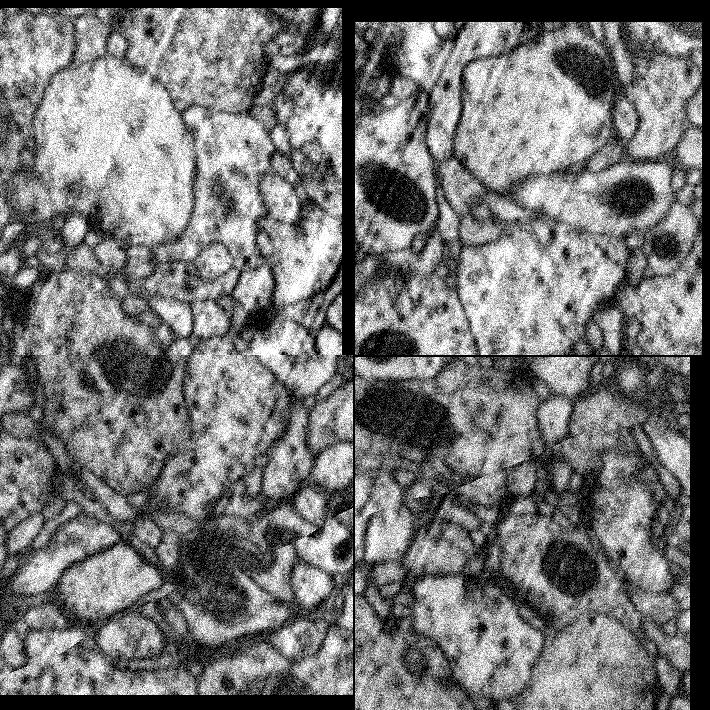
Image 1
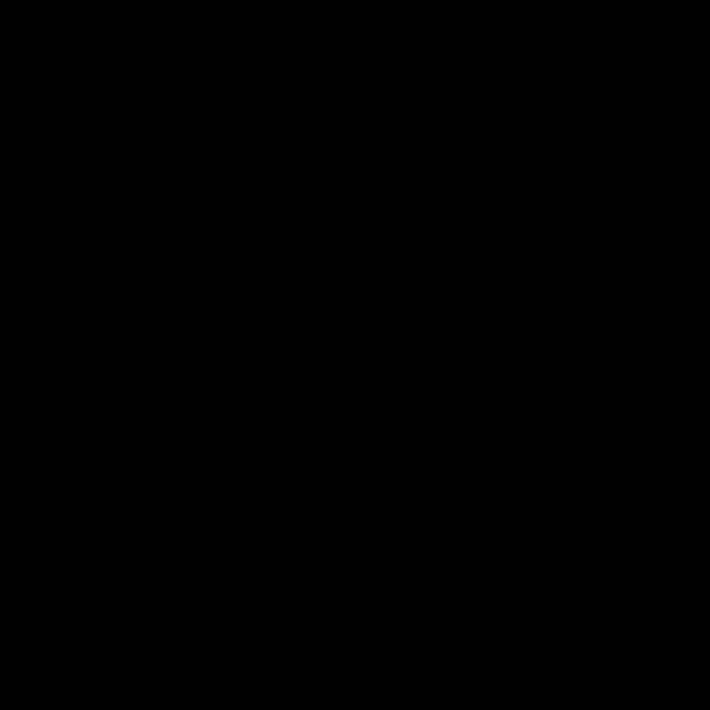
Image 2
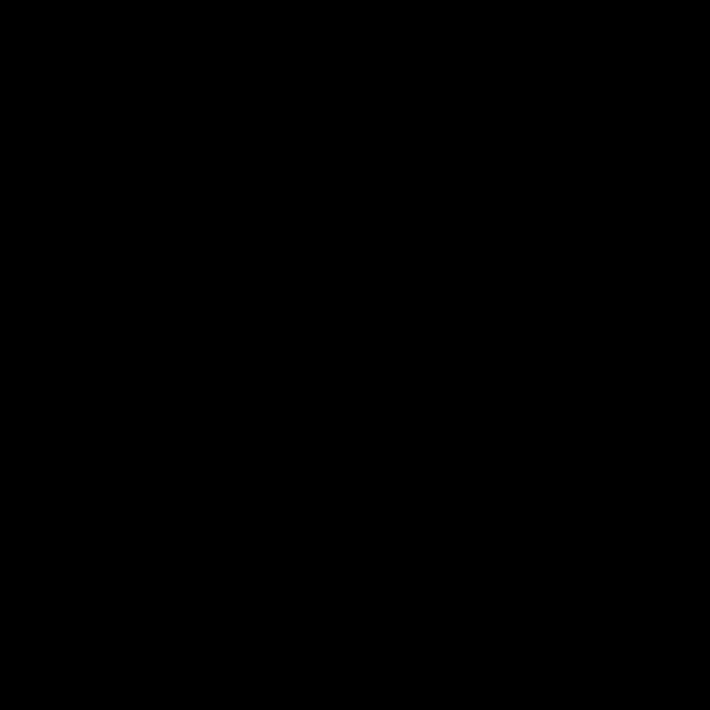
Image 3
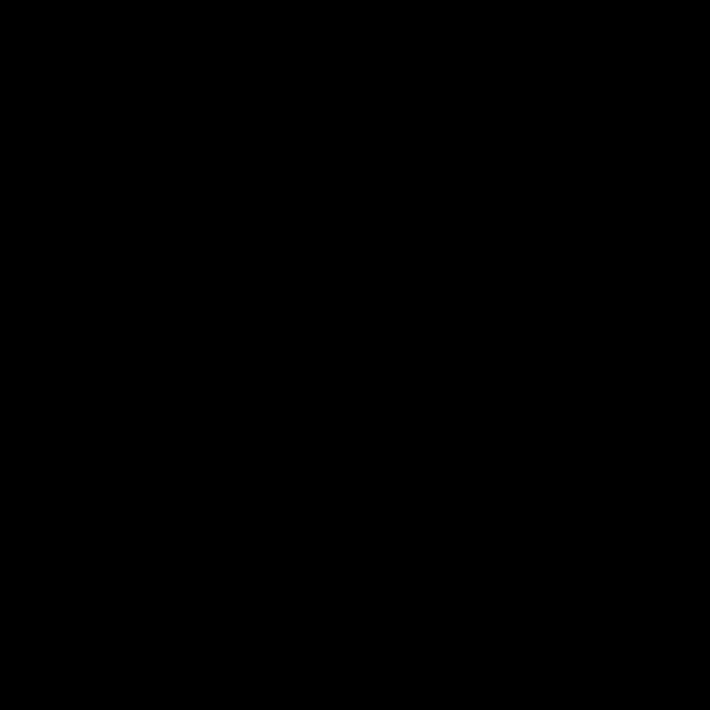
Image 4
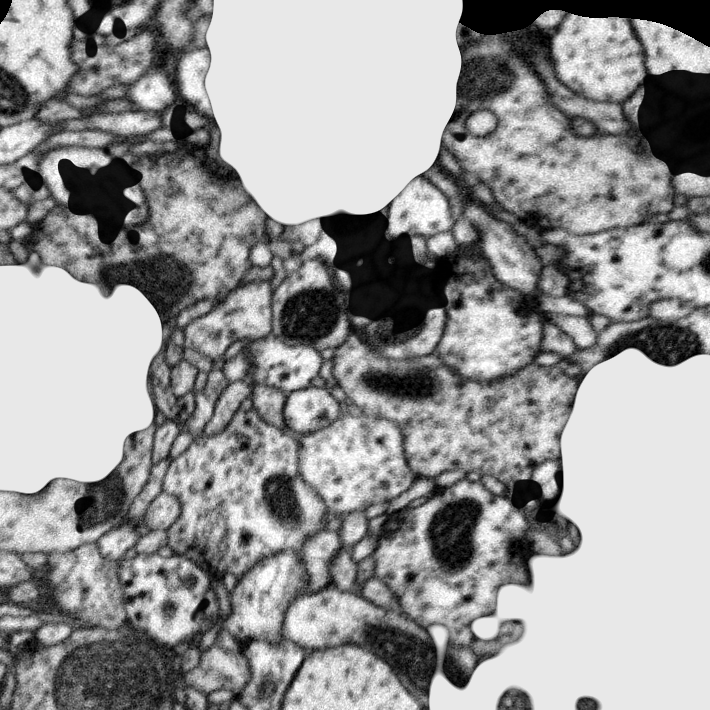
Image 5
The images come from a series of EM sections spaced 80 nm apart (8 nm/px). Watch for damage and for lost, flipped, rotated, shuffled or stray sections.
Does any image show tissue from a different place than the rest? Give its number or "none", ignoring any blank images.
none

